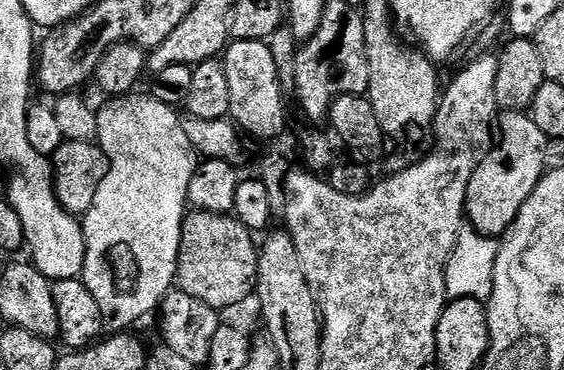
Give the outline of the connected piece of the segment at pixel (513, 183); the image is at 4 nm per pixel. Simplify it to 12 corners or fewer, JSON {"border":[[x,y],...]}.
{"border":[[525,111],[471,175],[468,224],[500,239],[547,172],[546,138]]}

